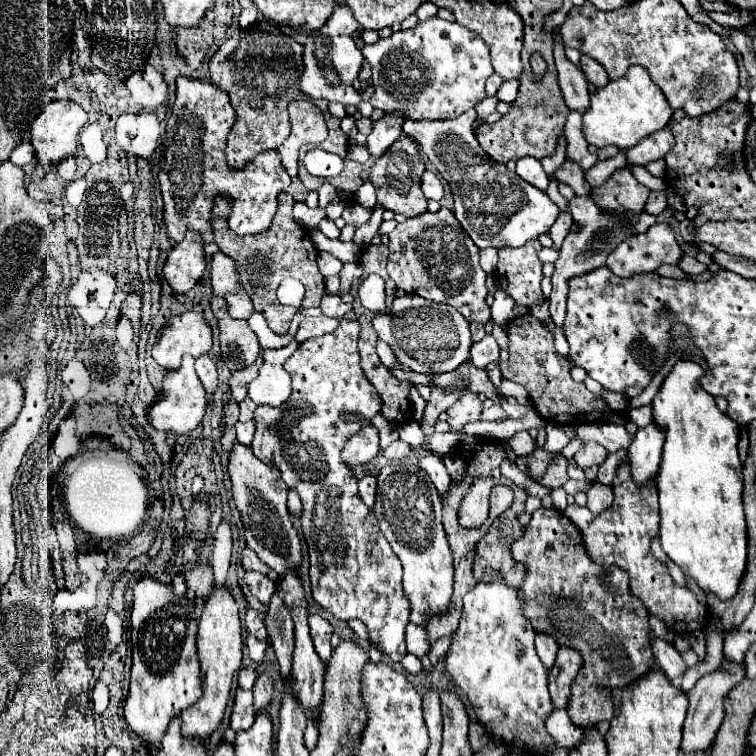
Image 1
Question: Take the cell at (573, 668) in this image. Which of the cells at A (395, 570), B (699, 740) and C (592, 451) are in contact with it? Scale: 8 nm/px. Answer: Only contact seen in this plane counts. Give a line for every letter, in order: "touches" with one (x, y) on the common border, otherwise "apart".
A: apart
B: apart
C: apart

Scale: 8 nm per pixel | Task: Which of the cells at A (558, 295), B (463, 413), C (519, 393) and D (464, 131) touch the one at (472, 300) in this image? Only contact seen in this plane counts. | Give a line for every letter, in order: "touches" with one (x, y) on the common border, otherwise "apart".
A: apart
B: apart
C: apart
D: touches (465, 230)

